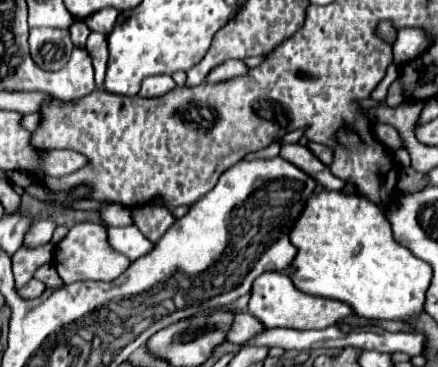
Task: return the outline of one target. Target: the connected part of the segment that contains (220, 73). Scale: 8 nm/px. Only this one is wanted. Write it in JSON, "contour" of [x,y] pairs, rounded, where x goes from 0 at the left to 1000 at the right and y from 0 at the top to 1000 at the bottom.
{"contour":[[[521,163],[511,174],[502,174],[498,185],[489,185],[479,202],[475,202],[475,223],[502,223],[502,218],[521,218],[521,213],[534,213],[534,207],[553,207],[562,202],[566,185],[553,163]]]}

